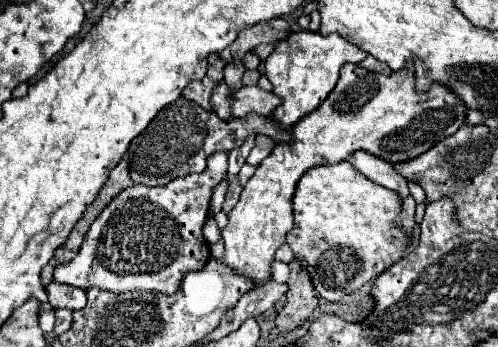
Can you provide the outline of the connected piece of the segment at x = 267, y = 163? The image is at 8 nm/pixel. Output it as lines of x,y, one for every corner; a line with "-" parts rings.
351,62
345,64
341,68
341,78
337,86
327,96
327,100
315,112
307,114
303,120
299,120
299,124
293,126
291,142
275,144
273,152
257,166
257,172
243,186
239,202
229,212
229,224
221,232
223,244
225,244
223,262
231,266
235,272
255,280
255,286
267,282
271,278
271,262
275,258
275,250
285,242
285,234
293,226
291,200
293,200
297,182
309,168
321,166
325,162
327,164
343,162
357,150
365,150
391,164
417,158
419,154
431,150
437,142
455,134
459,126
463,124
465,114
467,114
467,108
463,106
463,102
441,84
433,84
429,92
417,94
411,70
401,70
401,72
393,72
391,76
383,76
383,74
367,72
365,68
359,68
359,64
351,64

